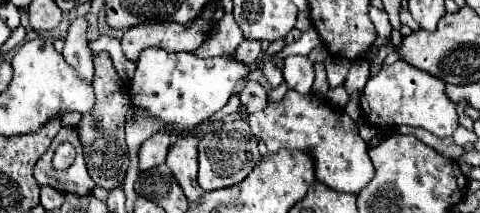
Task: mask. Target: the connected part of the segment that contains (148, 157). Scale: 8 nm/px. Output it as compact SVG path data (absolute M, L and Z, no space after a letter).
M156 133L154 137L146 139L138 149L138 171L146 171L156 165L162 165L168 147L170 147L170 135L166 133Z

